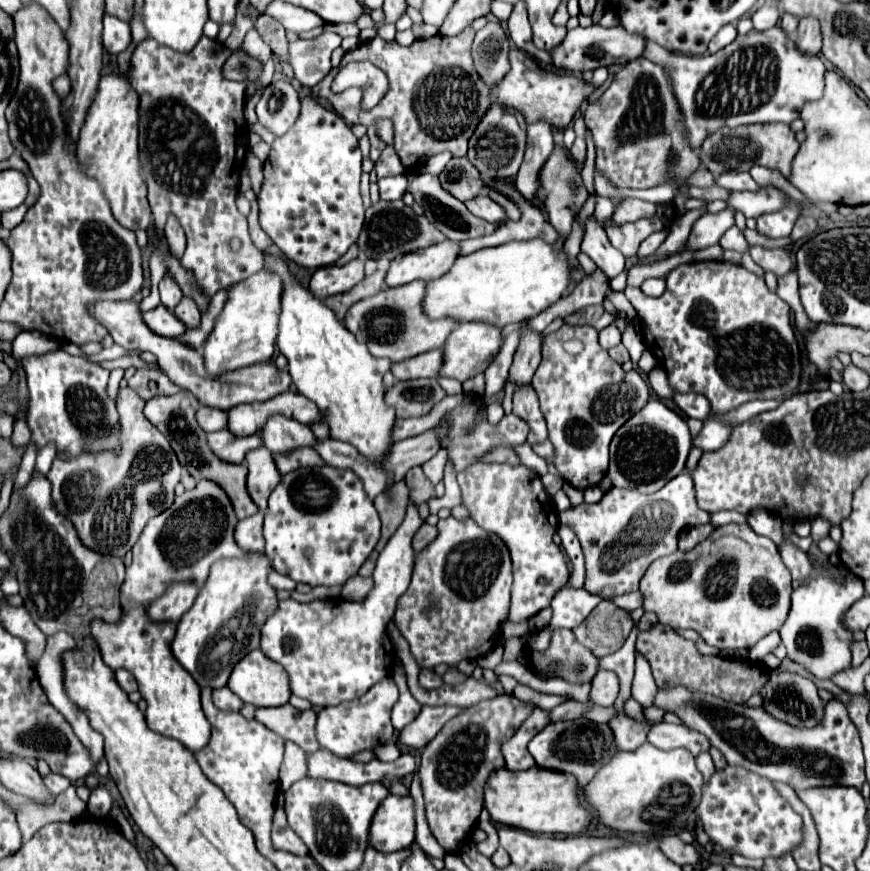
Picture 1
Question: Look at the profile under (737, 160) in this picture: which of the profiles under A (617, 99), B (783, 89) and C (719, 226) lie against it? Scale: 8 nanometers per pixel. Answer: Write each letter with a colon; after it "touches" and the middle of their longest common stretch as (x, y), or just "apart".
A: touches (699, 158)
B: touches (739, 125)
C: apart

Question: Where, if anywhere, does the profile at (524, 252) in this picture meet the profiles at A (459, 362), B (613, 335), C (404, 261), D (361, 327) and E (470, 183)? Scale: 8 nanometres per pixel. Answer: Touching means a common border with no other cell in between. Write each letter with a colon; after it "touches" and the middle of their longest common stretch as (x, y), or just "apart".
A: touches (482, 322)
B: apart
C: touches (444, 273)
D: touches (427, 314)
E: apart

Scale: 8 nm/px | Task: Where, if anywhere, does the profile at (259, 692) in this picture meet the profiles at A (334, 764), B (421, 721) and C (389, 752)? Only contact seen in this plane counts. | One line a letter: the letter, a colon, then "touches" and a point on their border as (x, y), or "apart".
A: apart
B: apart
C: apart

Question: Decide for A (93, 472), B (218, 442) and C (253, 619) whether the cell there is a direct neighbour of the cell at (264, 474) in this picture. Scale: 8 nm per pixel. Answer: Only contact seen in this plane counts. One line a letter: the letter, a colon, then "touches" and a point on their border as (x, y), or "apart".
A: apart
B: touches (247, 452)
C: apart

